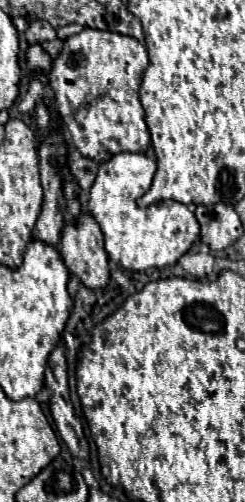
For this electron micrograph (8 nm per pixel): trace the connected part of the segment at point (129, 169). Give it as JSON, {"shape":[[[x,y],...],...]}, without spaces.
{"shape":[[[123,152],[99,166],[99,174],[91,186],[89,212],[101,226],[109,258],[125,270],[143,272],[147,268],[171,266],[189,252],[199,238],[199,222],[189,206],[175,200],[165,200],[147,208],[137,206],[137,198],[149,190],[155,170],[155,160],[145,154]]]}

